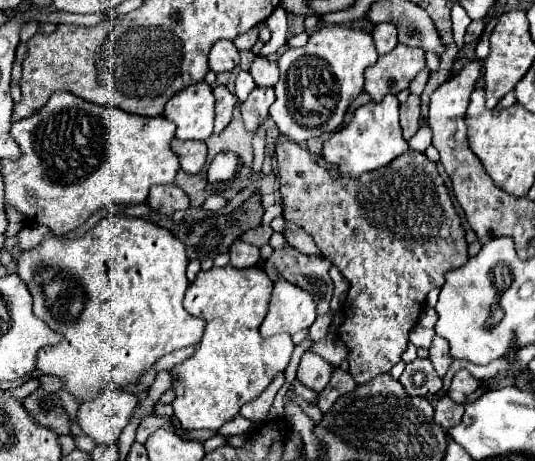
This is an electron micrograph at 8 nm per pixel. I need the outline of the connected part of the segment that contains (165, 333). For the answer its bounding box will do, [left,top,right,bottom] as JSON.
[18,216,204,404]

